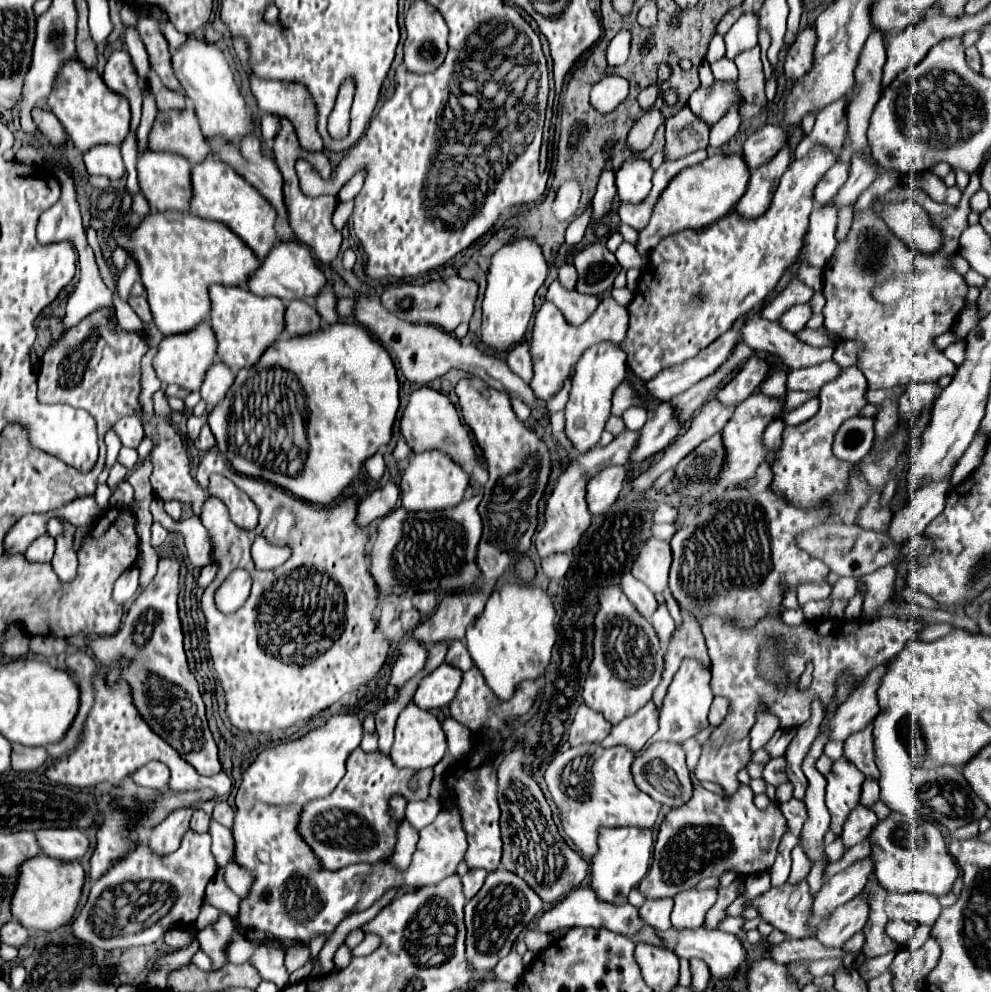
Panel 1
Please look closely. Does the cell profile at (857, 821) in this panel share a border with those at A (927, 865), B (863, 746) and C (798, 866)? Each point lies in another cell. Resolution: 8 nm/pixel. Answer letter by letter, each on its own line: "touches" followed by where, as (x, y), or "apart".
A: touches (872, 830)
B: apart
C: apart

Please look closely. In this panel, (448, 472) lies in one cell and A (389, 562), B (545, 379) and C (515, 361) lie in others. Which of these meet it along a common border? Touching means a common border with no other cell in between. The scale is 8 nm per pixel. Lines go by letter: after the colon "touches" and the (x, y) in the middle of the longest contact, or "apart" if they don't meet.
A: touches (431, 510)
B: apart
C: apart

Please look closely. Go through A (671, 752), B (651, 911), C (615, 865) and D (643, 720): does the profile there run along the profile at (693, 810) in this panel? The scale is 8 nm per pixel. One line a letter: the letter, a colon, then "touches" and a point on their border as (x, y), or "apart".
A: touches (687, 801)
B: touches (660, 898)
C: touches (649, 864)
D: apart

